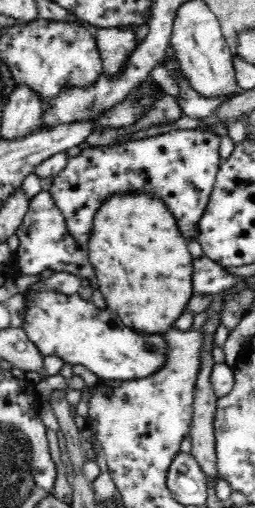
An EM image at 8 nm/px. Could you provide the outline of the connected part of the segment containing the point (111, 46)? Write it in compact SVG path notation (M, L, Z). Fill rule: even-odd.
M134 28L93 29L92 34L102 62L102 75L105 75L107 79L116 79L120 73L124 73L126 63L137 47Z

